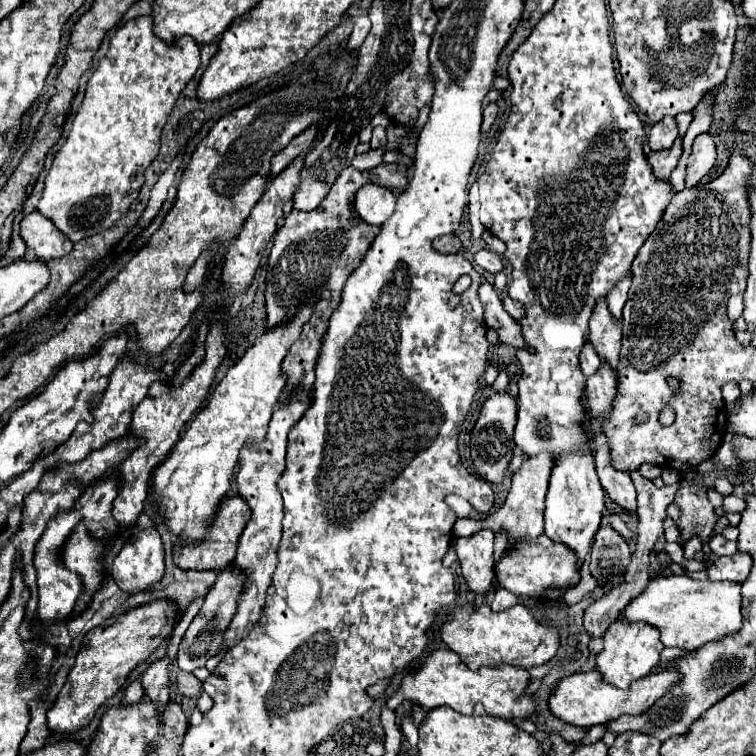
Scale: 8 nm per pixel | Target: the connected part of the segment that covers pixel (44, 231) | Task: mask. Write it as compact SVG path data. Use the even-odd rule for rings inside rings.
M37 210L27 214L21 220L21 238L27 248L33 248L35 256L41 260L63 258L71 252L73 242L63 236L63 232L51 222L51 218L43 218Z

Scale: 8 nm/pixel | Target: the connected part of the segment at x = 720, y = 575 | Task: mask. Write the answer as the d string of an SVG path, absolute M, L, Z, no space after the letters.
M735 552L731 556L721 556L713 562L707 570L709 580L731 580L731 582L745 582L753 566L753 558L745 552Z

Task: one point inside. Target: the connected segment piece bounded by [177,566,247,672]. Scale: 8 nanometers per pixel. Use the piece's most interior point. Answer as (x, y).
(203, 639)

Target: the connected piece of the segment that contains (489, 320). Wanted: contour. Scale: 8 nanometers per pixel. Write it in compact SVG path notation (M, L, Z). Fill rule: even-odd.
M483 278L483 284L479 284L479 300L483 304L483 318L485 318L485 324L489 328L493 328L499 336L499 340L503 344L509 344L513 348L523 348L523 338L521 338L521 328L519 324L515 322L515 318L511 318L505 310L503 310L503 304L493 288L493 284Z

